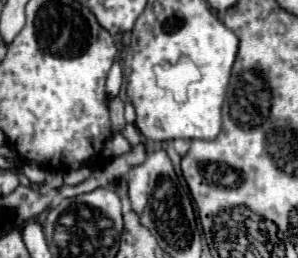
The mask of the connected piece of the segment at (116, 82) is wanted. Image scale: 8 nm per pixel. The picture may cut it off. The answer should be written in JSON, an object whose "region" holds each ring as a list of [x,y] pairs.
{"region":[[[114,62],[112,68],[110,68],[110,72],[108,72],[108,80],[106,80],[106,92],[108,92],[108,96],[110,98],[118,96],[120,86],[122,86],[122,68],[120,68],[118,62]]]}

